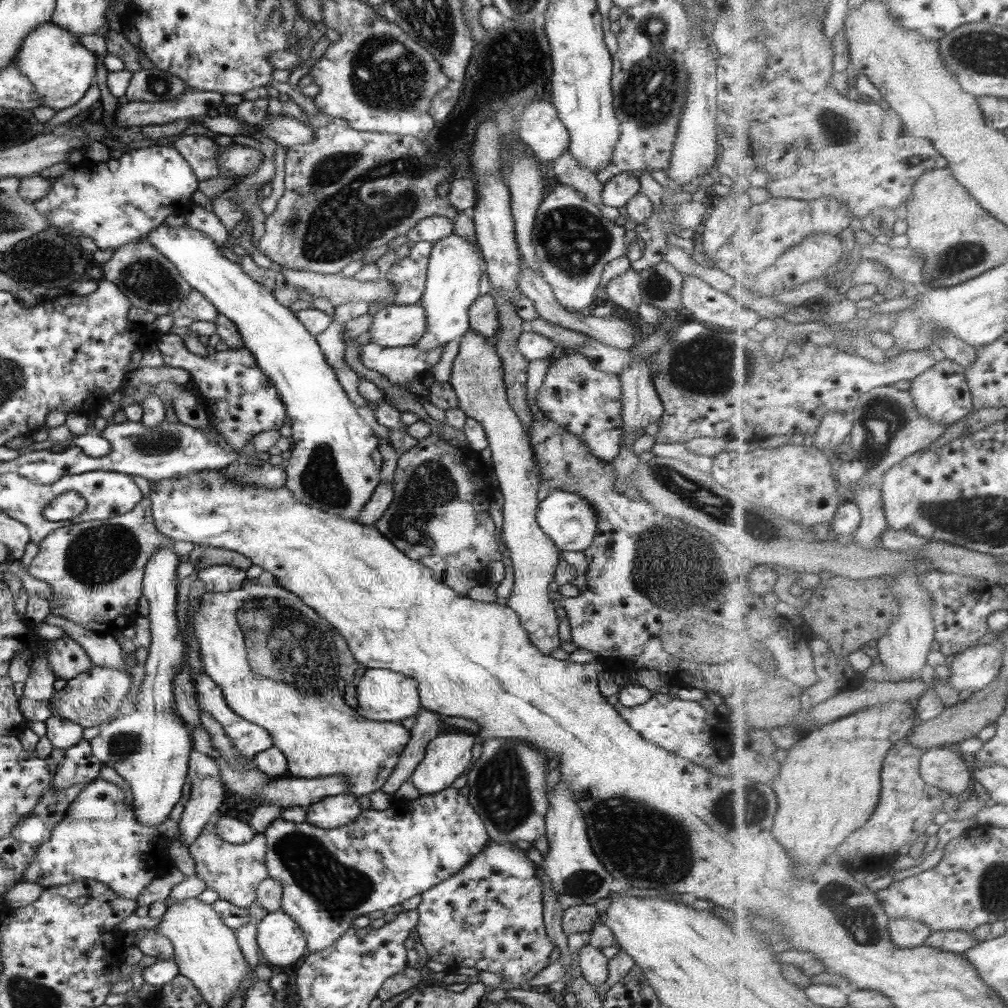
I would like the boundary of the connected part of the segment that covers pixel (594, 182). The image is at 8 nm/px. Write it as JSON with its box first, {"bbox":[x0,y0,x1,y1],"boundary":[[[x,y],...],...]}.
{"bbox":[548,151,603,204],"boundary":[[[570,151],[560,155],[556,161],[548,163],[552,178],[556,178],[558,183],[572,186],[578,192],[586,194],[586,200],[592,204],[603,203],[601,197],[603,184],[598,180],[596,173],[582,168],[570,155]]]}

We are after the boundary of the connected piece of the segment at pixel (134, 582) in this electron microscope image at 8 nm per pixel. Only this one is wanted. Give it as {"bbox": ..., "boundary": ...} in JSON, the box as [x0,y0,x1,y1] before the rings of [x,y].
{"bbox":[27,498,172,636],"boundary":[[[146,498],[123,515],[56,528],[39,543],[38,554],[27,572],[51,586],[54,600],[50,604],[51,612],[48,616],[60,616],[72,620],[74,624],[80,624],[84,630],[114,636],[134,626],[140,617],[137,608],[139,599],[143,596],[142,582],[146,563],[159,548],[166,548],[167,545],[171,546],[172,540],[156,528],[150,502]]]}

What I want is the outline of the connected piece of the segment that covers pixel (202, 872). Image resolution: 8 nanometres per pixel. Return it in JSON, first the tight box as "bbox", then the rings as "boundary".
{"bbox":[188,813,269,908],"boundary":[[[214,813],[210,822],[200,832],[200,836],[197,836],[196,840],[188,846],[196,863],[196,876],[206,881],[207,888],[218,892],[220,899],[228,900],[240,908],[248,908],[252,902],[256,901],[258,885],[269,877],[265,866],[266,840],[259,837],[246,844],[226,842],[216,834],[216,823],[220,818],[222,814]]]}

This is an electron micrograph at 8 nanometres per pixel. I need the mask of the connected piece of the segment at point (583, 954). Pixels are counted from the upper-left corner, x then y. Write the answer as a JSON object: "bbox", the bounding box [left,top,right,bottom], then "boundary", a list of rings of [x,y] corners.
{"bbox":[577,944,609,987],"boundary":[[[588,944],[582,946],[577,953],[579,958],[577,964],[578,968],[580,968],[580,975],[595,987],[606,984],[609,959],[607,956],[604,956],[601,949]]]}

